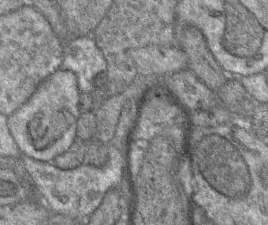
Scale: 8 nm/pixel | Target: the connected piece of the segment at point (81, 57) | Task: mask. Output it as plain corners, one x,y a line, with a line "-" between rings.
91,35
71,38
62,43
64,57
59,69
72,71
77,77
79,91
91,93
95,88
94,77
107,69
107,62
101,50
97,47

